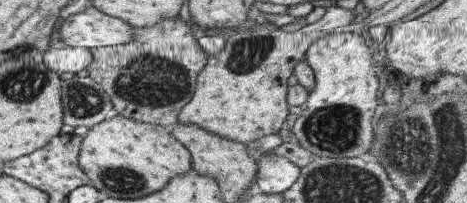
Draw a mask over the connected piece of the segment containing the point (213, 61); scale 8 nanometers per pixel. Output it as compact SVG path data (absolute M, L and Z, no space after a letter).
M271 23L235 30L225 37L225 45L219 53L206 57L205 65L197 73L190 101L178 111L176 121L197 125L244 145L259 137L280 133L281 123L288 114L287 78L309 45L311 37L301 31L287 33Z

